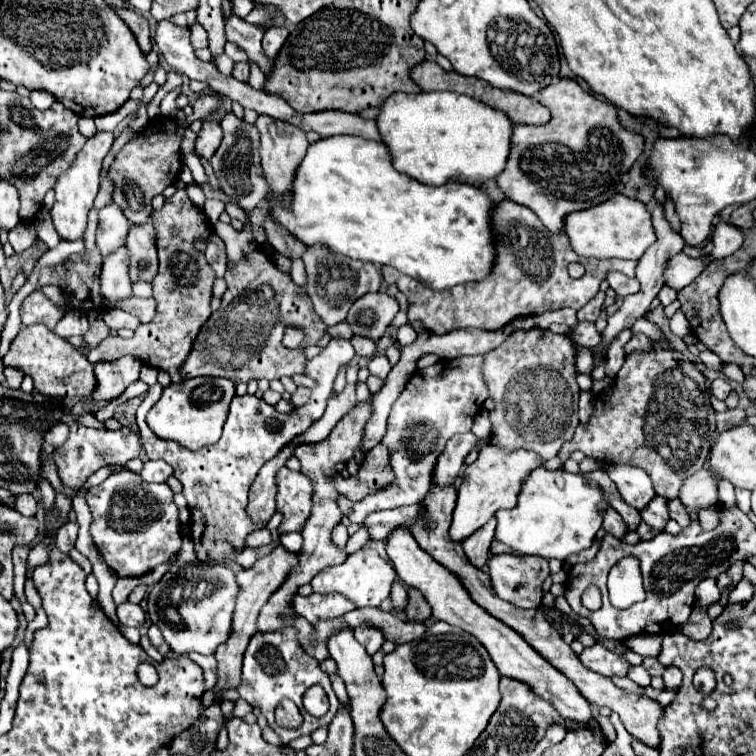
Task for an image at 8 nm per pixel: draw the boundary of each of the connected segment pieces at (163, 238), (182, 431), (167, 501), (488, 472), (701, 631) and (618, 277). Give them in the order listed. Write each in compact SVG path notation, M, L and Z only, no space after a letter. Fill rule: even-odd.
M179 188L171 198L167 198L165 206L161 210L155 210L151 220L155 226L155 234L157 234L155 242L159 252L159 274L153 280L153 298L157 300L157 314L151 324L140 324L135 335L129 340L121 336L105 338L97 348L93 348L87 354L87 360L95 364L97 360L119 360L121 356L131 354L143 360L143 364L147 366L169 372L171 380L179 382L181 380L179 368L187 358L199 328L211 316L209 302L211 302L211 286L215 280L215 272L207 264L205 256L193 248L193 242L197 238L211 234L211 224L207 222L205 214L193 206L185 188Z
M191 378L179 384L171 384L163 390L159 402L149 410L147 424L163 440L175 440L189 450L199 450L207 444L215 444L221 438L221 428L227 420L229 402L235 396L235 384L221 378L221 396L217 396L209 386L211 378Z
M129 470L113 472L105 482L87 492L91 508L91 536L103 560L117 576L143 576L159 564L167 564L181 546L177 506L167 484L147 484Z
M483 446L479 450L479 456L473 464L465 468L463 482L457 492L457 506L453 512L453 524L451 524L451 540L461 542L469 534L477 532L481 526L485 526L493 514L501 508L515 508L519 490L531 470L543 466L543 460L539 454L529 450L513 450L507 452L499 446Z
M699 606L693 608L689 620L681 626L681 632L689 638L695 638L695 640L705 640L707 634L711 634L711 618L707 616L707 612Z
M611 272L605 278L609 282L609 286L619 294L619 296L627 296L627 294L635 294L639 290L639 282L637 278L627 278L625 274L619 272Z

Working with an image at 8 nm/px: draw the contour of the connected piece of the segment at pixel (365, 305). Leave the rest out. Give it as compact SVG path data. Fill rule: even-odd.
M373 292L353 302L347 314L347 322L353 334L379 340L397 312L399 312L399 302L393 296L385 292Z

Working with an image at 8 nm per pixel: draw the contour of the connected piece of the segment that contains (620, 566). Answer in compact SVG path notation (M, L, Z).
M635 558L619 560L609 572L609 600L615 608L629 608L645 598L639 562Z

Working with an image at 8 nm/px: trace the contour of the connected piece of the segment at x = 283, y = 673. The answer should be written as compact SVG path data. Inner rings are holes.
M287 628L287 630L277 630L277 632L271 632L271 634L253 634L253 638L251 638L247 650L245 650L245 656L243 656L243 676L241 676L241 684L239 684L237 692L239 692L239 696L241 696L243 700L247 700L253 708L259 708L259 710L261 710L261 714L267 718L269 726L281 736L283 744L289 744L293 738L299 738L299 736L305 736L305 734L313 734L317 728L327 726L327 724L333 720L333 716L335 716L335 712L337 712L337 708L339 708L339 700L337 700L337 696L335 696L335 692L333 692L333 688L331 688L329 676L319 668L319 662L317 662L313 656L309 656L309 654L303 650L303 646L299 646L299 640L295 638L295 630L291 630L291 628ZM315 684L323 686L323 690L325 690L327 696L329 696L329 704L331 704L331 706L329 706L329 712L327 712L323 718L311 716L311 714L303 708L303 704L301 704L305 690L311 688L311 686L315 686ZM285 698L287 698L287 700L293 700L293 702L299 706L299 710L301 710L301 714L303 714L303 718L305 718L303 726L301 726L297 732L293 732L293 730L283 730L283 728L279 728L279 726L275 724L275 720L273 720L273 710L275 710L275 706L277 706L281 700L285 700Z

